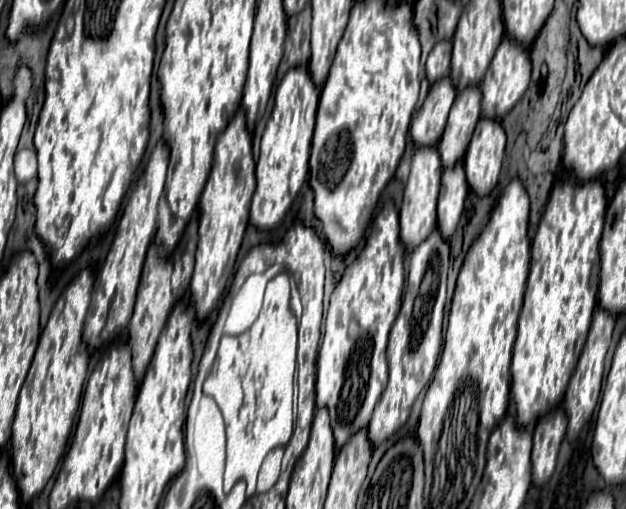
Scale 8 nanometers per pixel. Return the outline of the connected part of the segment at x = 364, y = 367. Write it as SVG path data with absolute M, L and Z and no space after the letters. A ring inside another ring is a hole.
M386 201L372 225L368 227L366 243L360 255L352 265L342 273L342 279L336 283L330 295L330 307L326 315L326 331L320 341L318 361L316 361L316 407L328 407L336 449L340 449L350 435L358 429L364 429L370 421L370 413L386 385L386 341L388 333L396 321L398 309L402 305L404 289L404 245L400 241L398 227L398 209L392 201Z

